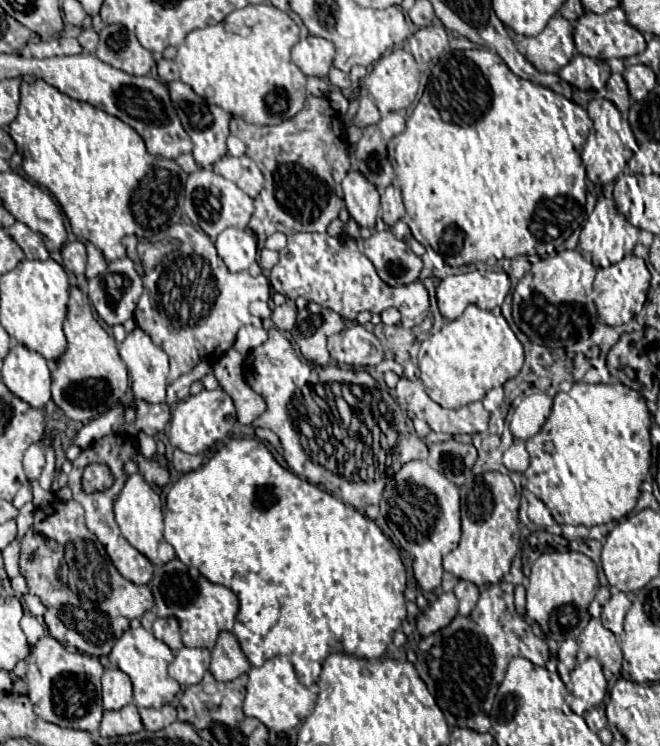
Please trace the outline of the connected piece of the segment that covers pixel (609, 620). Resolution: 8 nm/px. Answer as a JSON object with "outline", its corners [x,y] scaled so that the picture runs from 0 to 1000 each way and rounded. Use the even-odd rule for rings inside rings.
{"outline":[[[929,795],[926,803],[914,811],[914,822],[911,822],[911,832],[914,838],[929,846],[932,851],[941,851],[944,849],[944,830],[947,830],[947,822],[953,819],[956,814],[956,800],[950,795]]]}

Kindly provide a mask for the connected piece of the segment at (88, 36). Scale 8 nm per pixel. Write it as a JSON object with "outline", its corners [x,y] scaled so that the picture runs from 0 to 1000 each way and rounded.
{"outline":[[[138,36],[126,39],[123,47],[120,47],[120,58],[123,58],[123,63],[126,63],[132,71],[144,71],[147,58],[150,58],[150,47],[147,47],[147,42],[138,39]]]}

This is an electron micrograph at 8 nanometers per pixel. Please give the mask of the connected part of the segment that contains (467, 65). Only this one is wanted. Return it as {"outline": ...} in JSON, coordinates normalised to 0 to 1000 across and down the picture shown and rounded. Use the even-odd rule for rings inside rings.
{"outline":[[[717,66],[717,68],[680,68],[674,71],[665,84],[656,90],[647,117],[641,122],[641,130],[635,133],[632,143],[626,146],[626,151],[617,160],[617,173],[595,184],[595,192],[588,192],[586,204],[588,213],[602,232],[602,243],[605,251],[611,256],[611,269],[614,269],[614,280],[617,288],[635,302],[638,315],[650,323],[650,328],[656,331],[656,336],[662,336],[680,357],[680,370],[702,369],[702,366],[714,366],[714,363],[726,363],[732,366],[738,374],[765,370],[761,359],[762,345],[774,349],[783,342],[817,342],[817,328],[823,334],[823,328],[838,331],[838,339],[847,336],[847,320],[850,328],[856,326],[856,320],[874,307],[880,304],[880,299],[886,296],[886,272],[888,272],[888,228],[880,229],[880,200],[886,194],[886,186],[892,181],[892,173],[898,170],[898,162],[892,160],[889,149],[874,141],[871,135],[856,133],[853,127],[835,122],[832,117],[805,111],[798,106],[783,103],[768,87],[765,82],[741,68],[741,66]]]}

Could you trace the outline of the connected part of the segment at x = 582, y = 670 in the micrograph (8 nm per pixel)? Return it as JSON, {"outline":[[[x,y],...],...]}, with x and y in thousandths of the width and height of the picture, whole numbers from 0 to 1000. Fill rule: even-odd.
{"outline":[[[889,883],[877,889],[865,899],[865,950],[874,958],[883,958],[886,953],[905,948],[920,926],[920,913],[914,908],[911,891],[905,883]]]}

